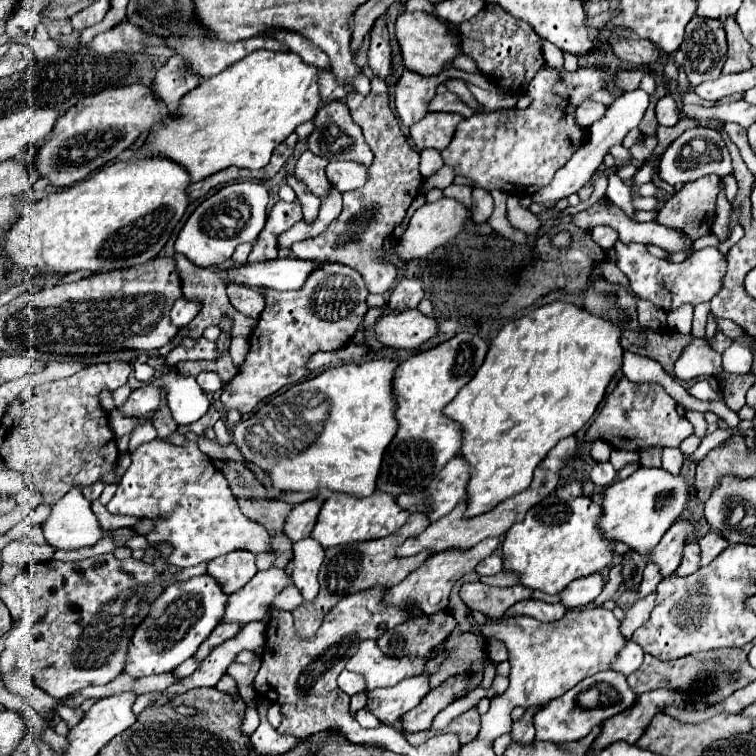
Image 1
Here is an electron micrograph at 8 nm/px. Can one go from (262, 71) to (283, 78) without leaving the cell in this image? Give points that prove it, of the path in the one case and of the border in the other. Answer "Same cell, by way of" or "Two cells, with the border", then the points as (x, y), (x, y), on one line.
Same cell, by way of (272, 74)

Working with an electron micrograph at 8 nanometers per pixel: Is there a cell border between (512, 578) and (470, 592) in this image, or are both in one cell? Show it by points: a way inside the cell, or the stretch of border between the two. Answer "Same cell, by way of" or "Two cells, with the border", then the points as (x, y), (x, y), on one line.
Two cells, with the border (479, 581), (481, 583), (486, 583), (487, 585), (494, 585), (495, 587), (513, 587), (514, 585), (518, 585), (521, 583)

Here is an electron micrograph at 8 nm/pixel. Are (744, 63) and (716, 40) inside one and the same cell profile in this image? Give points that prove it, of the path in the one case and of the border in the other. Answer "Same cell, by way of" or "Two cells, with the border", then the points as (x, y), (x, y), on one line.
Two cells, with the border (721, 74), (721, 70), (723, 69), (725, 60), (727, 59), (727, 37), (723, 26), (723, 20)

